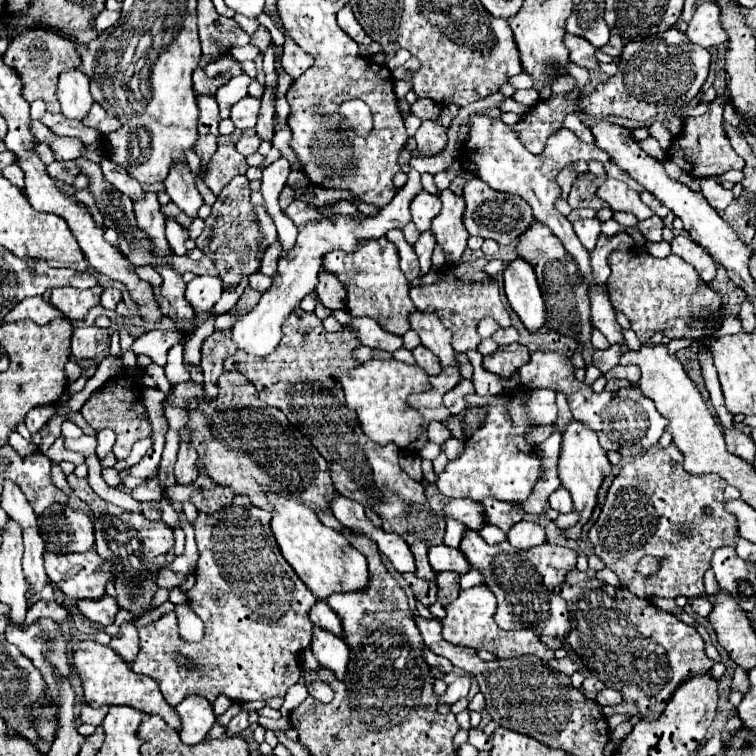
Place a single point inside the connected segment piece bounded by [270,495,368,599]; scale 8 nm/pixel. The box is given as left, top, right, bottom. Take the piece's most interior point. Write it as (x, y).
(323, 559)

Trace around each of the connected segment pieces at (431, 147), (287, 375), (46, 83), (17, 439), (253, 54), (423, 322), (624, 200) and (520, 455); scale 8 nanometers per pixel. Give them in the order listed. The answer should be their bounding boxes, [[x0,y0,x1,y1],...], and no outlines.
[[414,121,448,157],[224,309,446,579],[4,29,80,109],[8,431,38,455],[232,45,258,61],[408,311,458,367],[598,177,654,221],[436,389,556,503]]

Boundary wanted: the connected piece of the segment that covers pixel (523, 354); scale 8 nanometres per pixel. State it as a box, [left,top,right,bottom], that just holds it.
[484,343,530,379]

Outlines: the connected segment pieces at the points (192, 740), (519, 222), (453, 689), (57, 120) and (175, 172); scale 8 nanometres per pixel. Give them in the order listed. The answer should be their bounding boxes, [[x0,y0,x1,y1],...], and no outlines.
[[176,695,216,745],[464,177,536,245],[444,675,470,705],[40,111,100,145],[164,163,202,217]]

